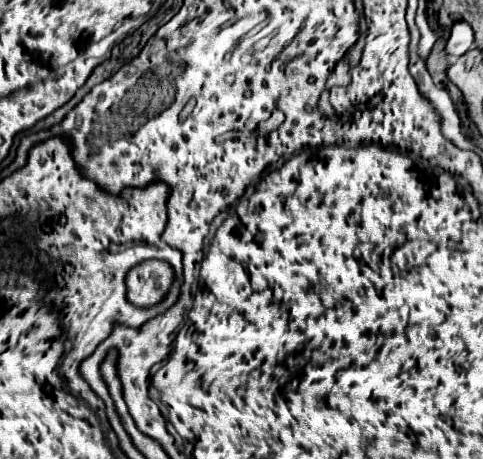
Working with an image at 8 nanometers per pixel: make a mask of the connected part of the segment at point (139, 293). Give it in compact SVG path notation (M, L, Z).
M142 261L128 271L126 297L136 307L158 305L174 283L174 269L168 261Z

